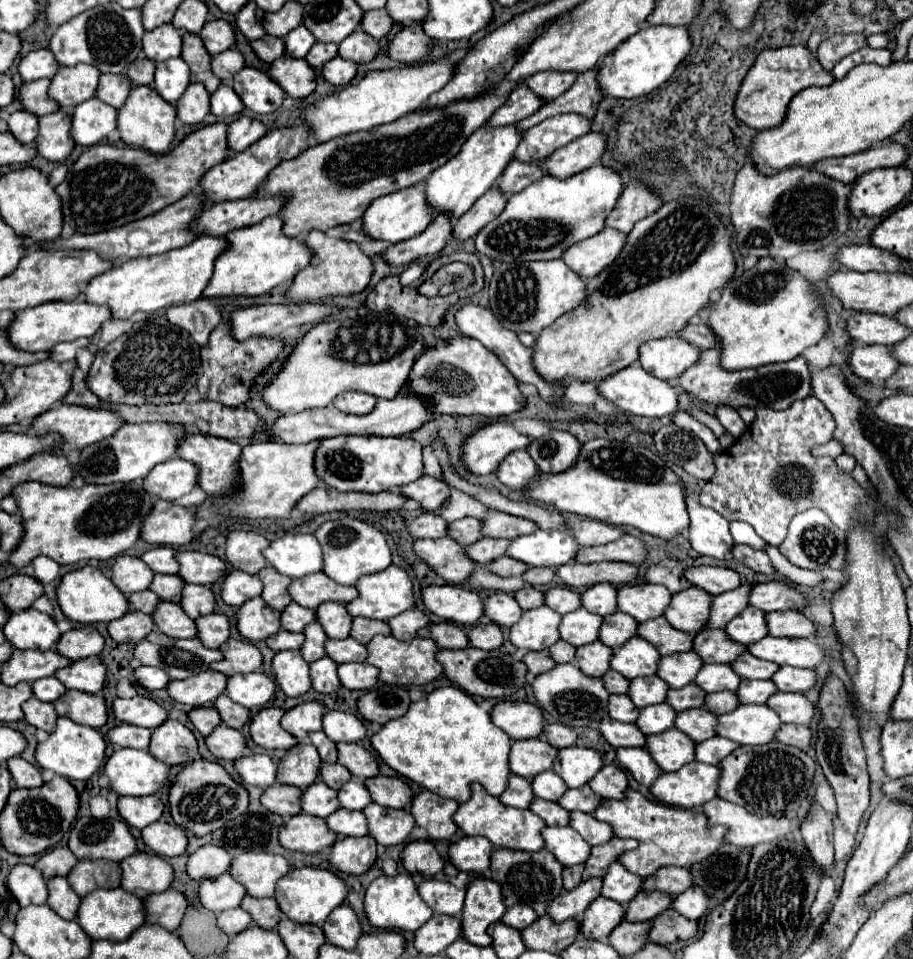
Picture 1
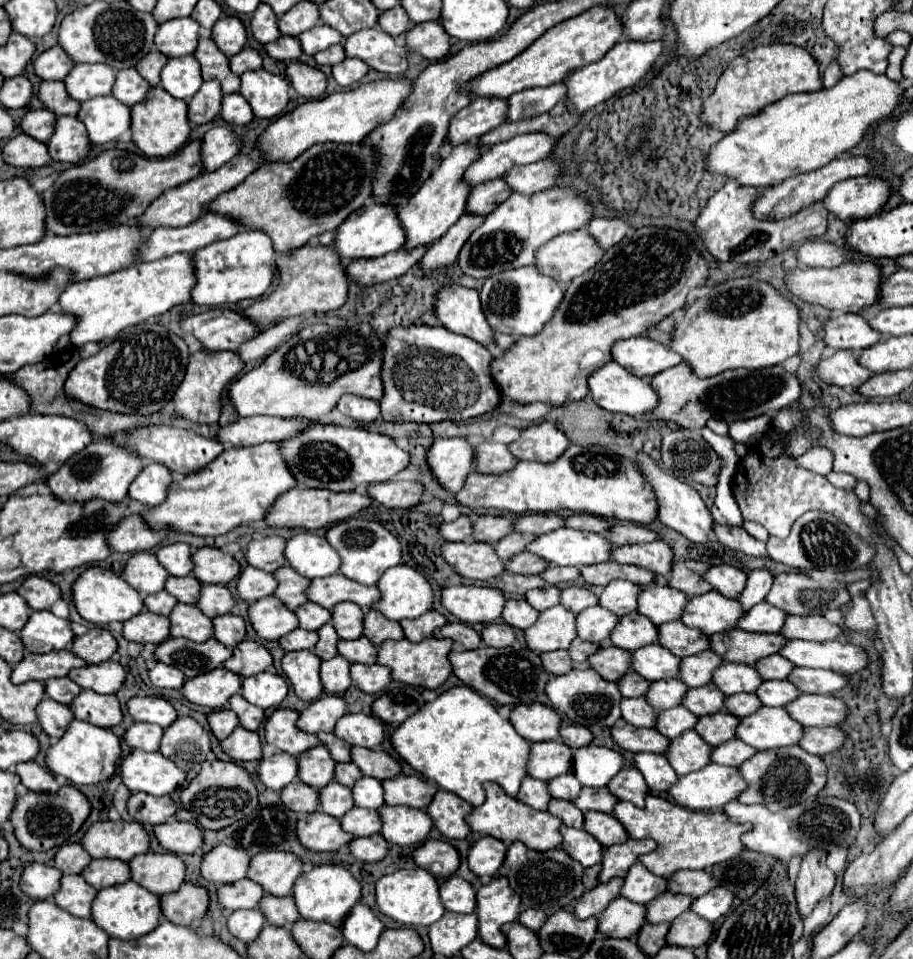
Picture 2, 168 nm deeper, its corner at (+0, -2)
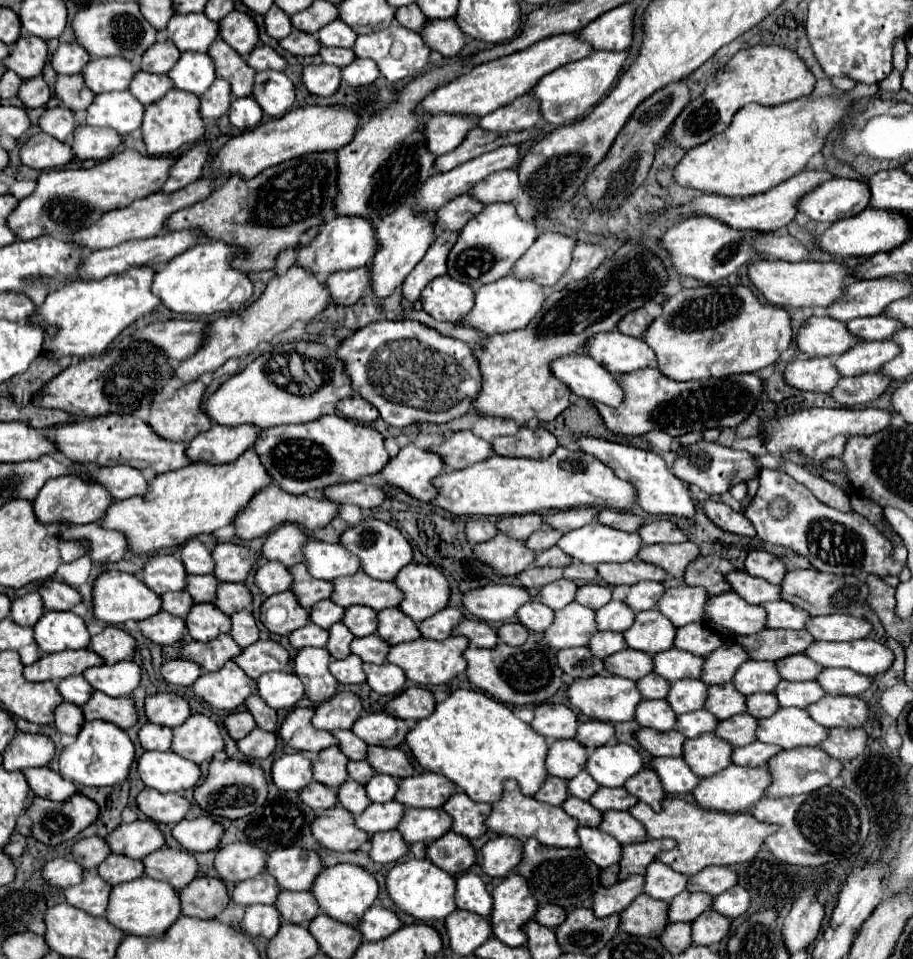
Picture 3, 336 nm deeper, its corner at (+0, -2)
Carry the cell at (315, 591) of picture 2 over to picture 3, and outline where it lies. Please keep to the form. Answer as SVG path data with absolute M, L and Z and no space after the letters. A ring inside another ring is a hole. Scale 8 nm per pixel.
M356 572L354 576L344 576L334 580L332 600L344 608L364 605L380 612L384 608L400 606L400 602L404 600L404 594L394 582L382 582L382 580L370 578L364 572Z

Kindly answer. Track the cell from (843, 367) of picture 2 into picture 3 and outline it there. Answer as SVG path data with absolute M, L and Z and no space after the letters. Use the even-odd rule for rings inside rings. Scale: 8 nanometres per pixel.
M794 358L784 370L784 382L798 390L828 392L840 380L832 358Z

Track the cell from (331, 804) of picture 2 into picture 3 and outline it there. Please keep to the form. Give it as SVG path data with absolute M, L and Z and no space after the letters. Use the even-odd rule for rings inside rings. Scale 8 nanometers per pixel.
M346 780L340 788L338 788L338 798L340 798L340 804L350 810L354 816L362 814L370 804L372 800L368 798L366 794L366 788L354 780Z

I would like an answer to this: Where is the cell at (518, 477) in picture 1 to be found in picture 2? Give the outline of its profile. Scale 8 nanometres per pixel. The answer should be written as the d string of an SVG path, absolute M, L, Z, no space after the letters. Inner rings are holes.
M482 442L476 448L476 470L482 474L506 474L510 472L516 464L518 458L508 450L506 444L492 444L492 442Z

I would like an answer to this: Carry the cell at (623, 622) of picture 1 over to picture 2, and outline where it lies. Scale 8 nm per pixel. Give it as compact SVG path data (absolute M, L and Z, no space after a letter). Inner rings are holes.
M632 612L632 614L622 616L622 618L618 620L616 628L614 628L612 634L610 634L612 644L614 644L614 646L624 644L624 650L628 652L640 648L640 646L636 646L636 644L646 646L646 644L656 642L656 638L658 638L656 626L654 626L648 618L640 616L638 612Z

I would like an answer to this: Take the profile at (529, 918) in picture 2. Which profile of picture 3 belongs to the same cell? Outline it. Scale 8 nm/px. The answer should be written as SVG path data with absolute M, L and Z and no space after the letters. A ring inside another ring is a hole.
M548 904L544 908L540 908L536 912L536 920L542 924L542 926L548 926L548 928L556 928L560 926L564 920L566 920L566 910L562 906L556 906L556 904Z

